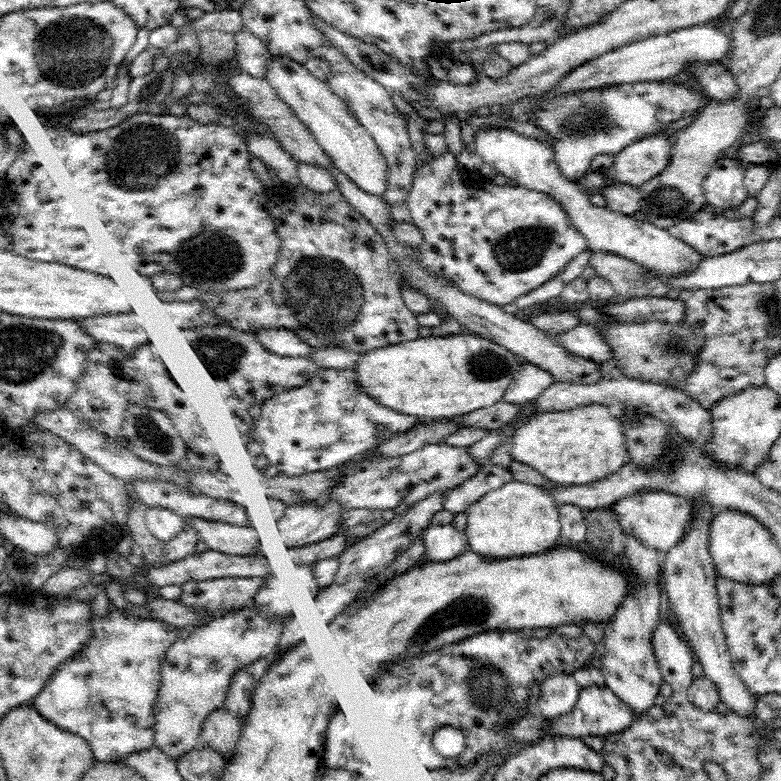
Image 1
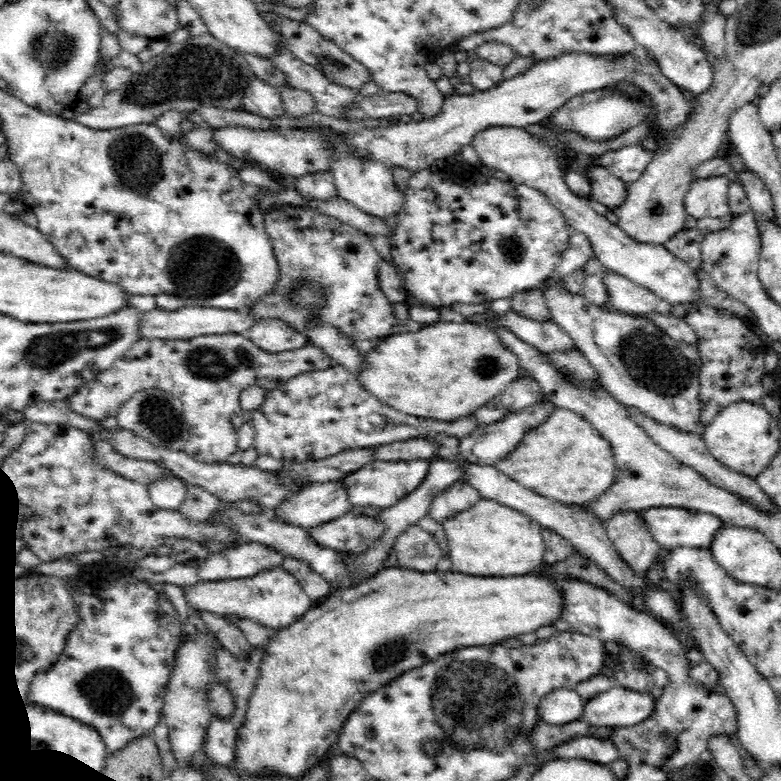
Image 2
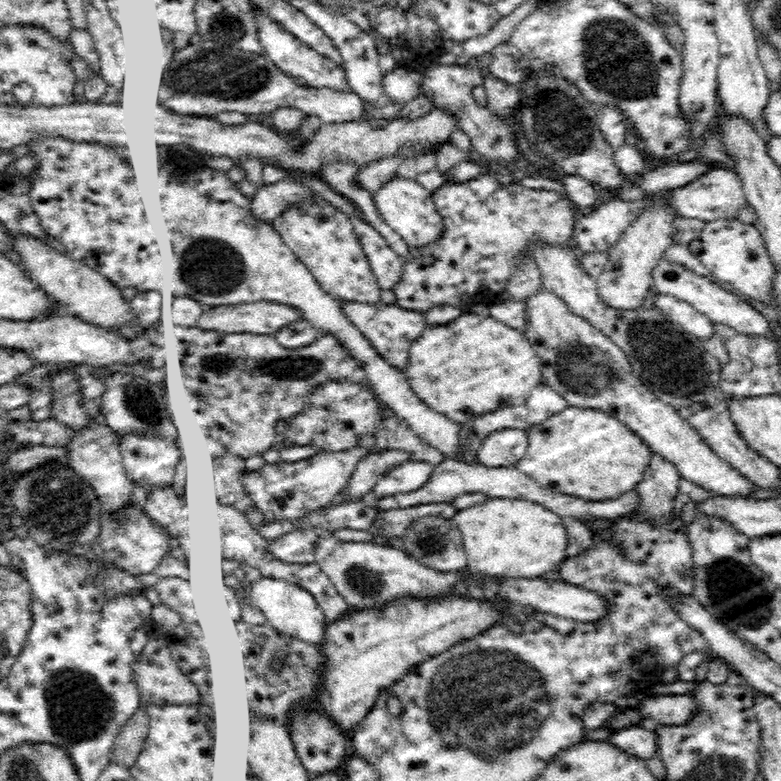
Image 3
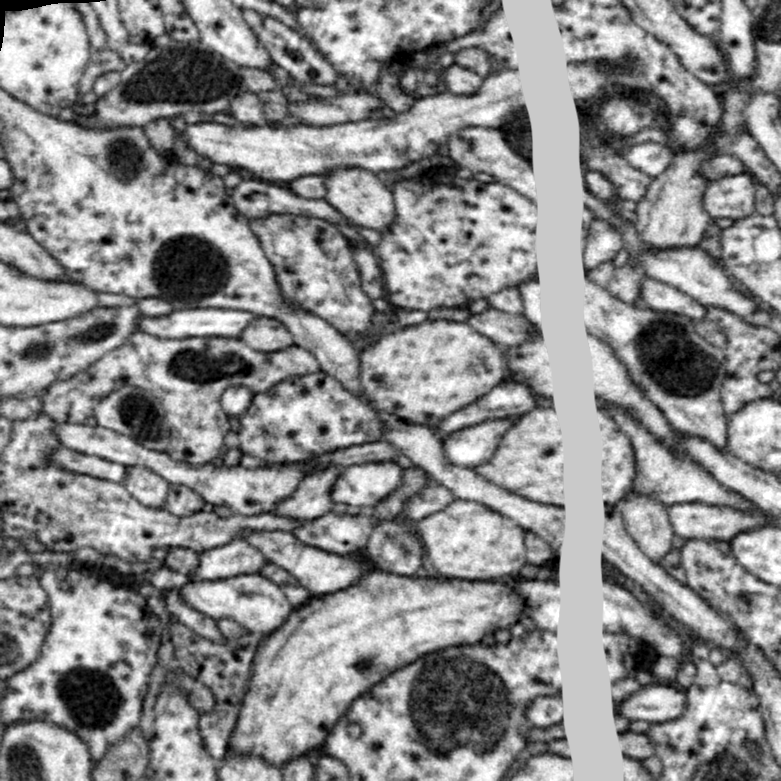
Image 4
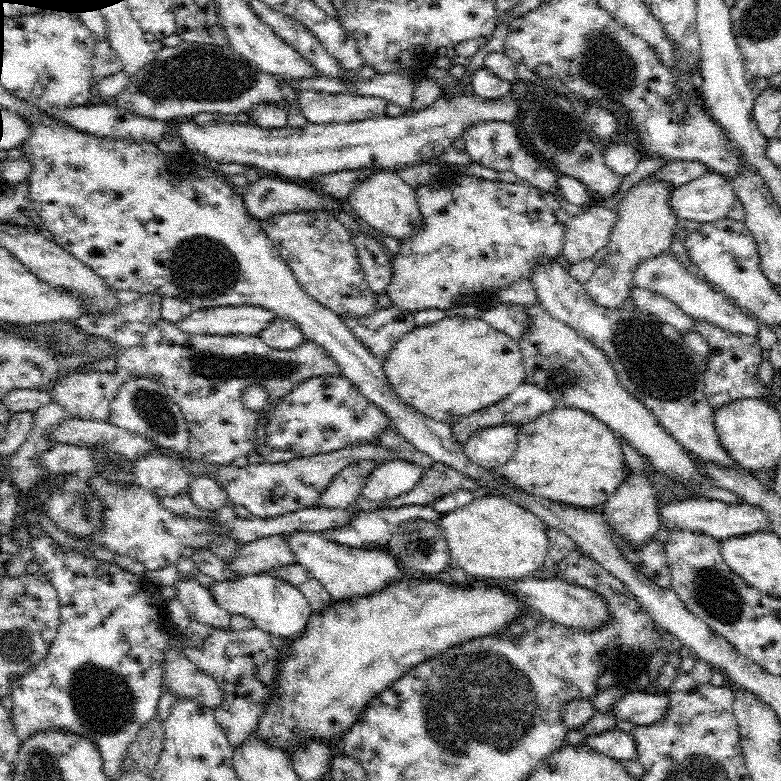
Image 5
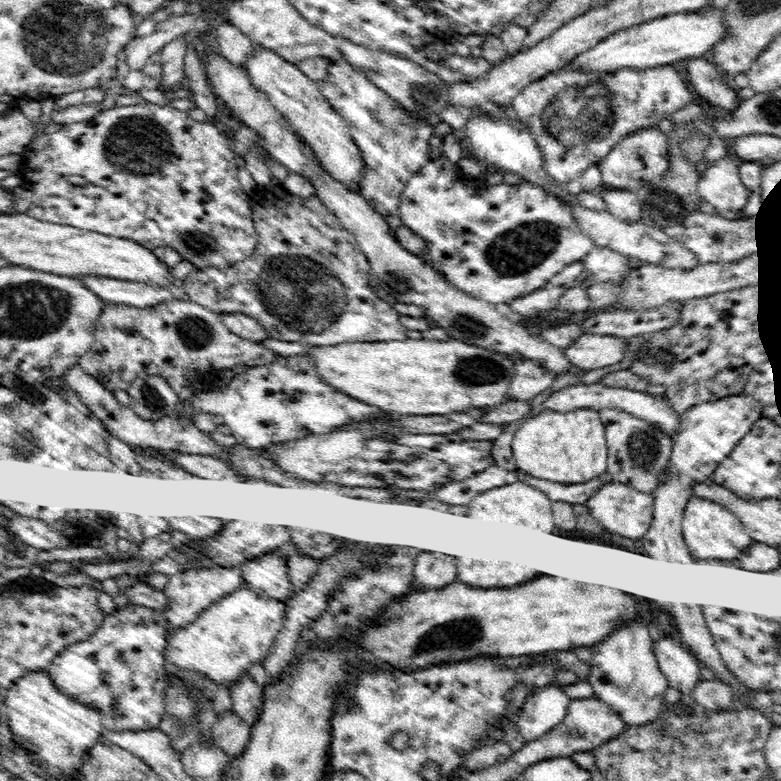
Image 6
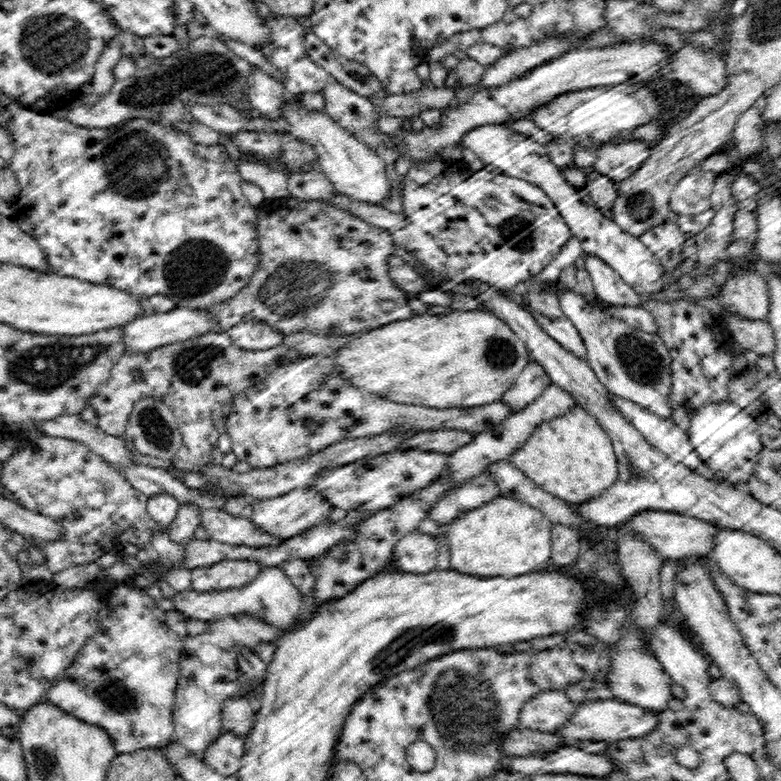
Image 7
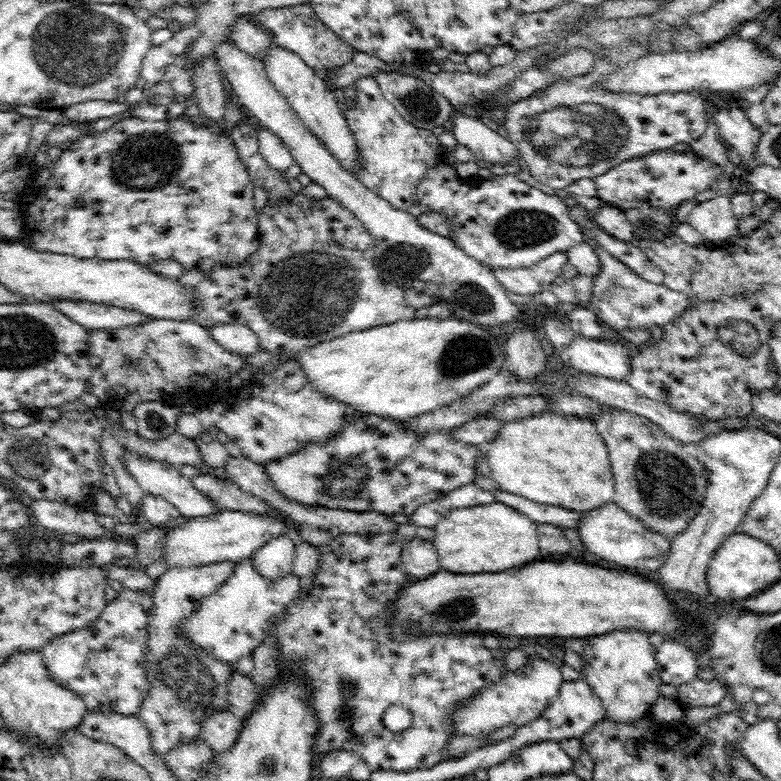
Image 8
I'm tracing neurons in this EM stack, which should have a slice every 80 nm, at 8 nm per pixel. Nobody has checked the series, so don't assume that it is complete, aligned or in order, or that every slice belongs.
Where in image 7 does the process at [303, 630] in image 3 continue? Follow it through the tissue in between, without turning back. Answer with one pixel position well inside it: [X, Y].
[273, 597]

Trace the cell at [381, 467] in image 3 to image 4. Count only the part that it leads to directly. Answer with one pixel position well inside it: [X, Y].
[315, 494]

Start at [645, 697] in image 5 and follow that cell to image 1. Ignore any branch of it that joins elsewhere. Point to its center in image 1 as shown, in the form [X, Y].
[598, 711]

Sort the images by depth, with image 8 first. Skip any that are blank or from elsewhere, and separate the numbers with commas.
8, 6, 1, 7, 2, 4, 5, 3

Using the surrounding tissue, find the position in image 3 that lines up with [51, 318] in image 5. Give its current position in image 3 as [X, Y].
[48, 318]

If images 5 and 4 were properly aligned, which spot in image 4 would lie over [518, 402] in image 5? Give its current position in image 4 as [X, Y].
[498, 404]

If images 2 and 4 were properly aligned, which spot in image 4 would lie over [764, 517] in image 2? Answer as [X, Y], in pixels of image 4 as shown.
[779, 516]

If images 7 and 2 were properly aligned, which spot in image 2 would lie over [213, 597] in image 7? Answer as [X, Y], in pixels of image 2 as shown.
[213, 590]

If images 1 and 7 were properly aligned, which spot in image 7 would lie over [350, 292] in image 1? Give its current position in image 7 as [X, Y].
[324, 281]

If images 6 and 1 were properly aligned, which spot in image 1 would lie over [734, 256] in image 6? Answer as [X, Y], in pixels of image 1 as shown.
[726, 251]

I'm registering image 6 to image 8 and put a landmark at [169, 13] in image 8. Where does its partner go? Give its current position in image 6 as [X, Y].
[149, 6]

